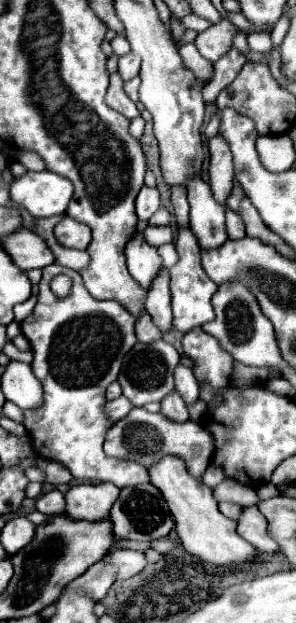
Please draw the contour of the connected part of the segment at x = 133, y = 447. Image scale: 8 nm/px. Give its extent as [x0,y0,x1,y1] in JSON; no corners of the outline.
[104,409,214,477]

